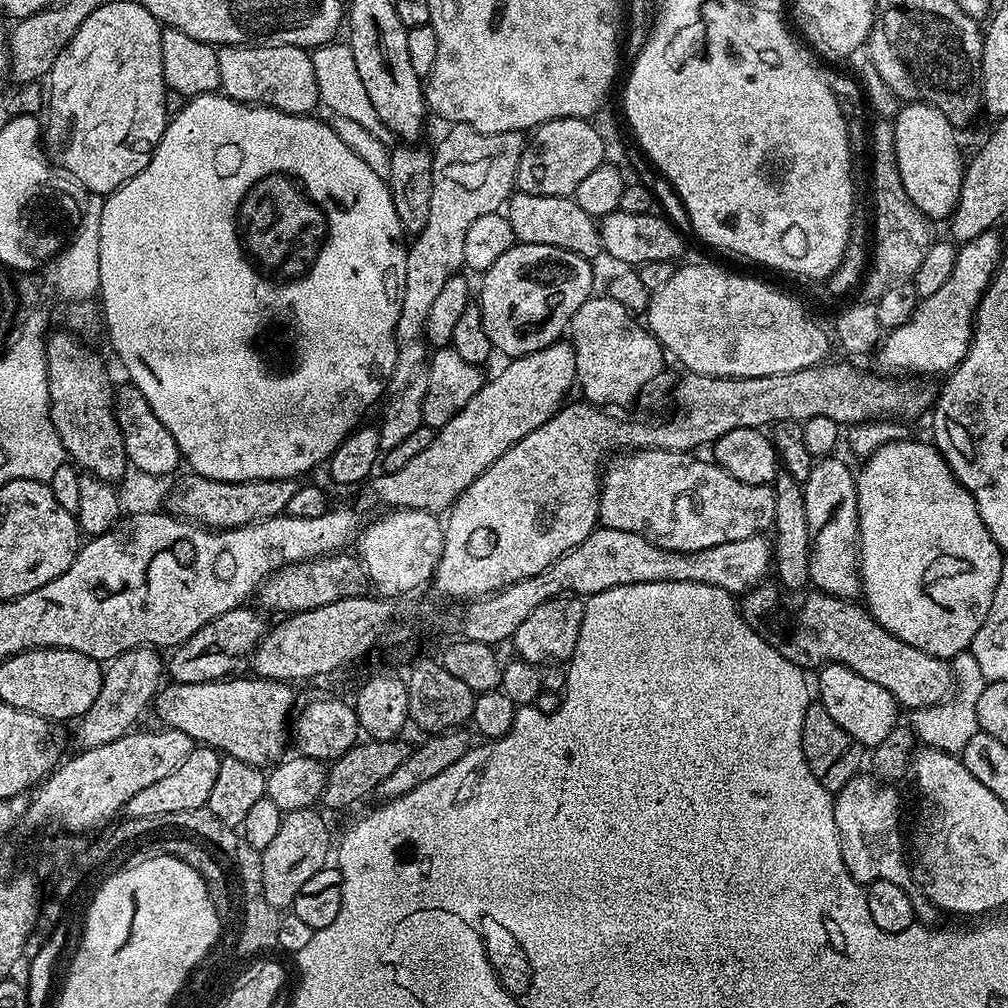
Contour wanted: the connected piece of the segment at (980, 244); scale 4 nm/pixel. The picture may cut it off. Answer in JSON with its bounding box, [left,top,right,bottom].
[875,231,1000,378]

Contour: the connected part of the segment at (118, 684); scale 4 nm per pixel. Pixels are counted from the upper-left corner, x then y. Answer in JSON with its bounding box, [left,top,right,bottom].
[75,646,166,750]

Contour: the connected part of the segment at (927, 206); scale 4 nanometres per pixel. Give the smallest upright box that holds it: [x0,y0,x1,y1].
[892,102,966,221]

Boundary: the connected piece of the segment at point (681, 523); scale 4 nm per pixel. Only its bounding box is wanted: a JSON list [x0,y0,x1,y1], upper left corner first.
[599,448,775,552]

